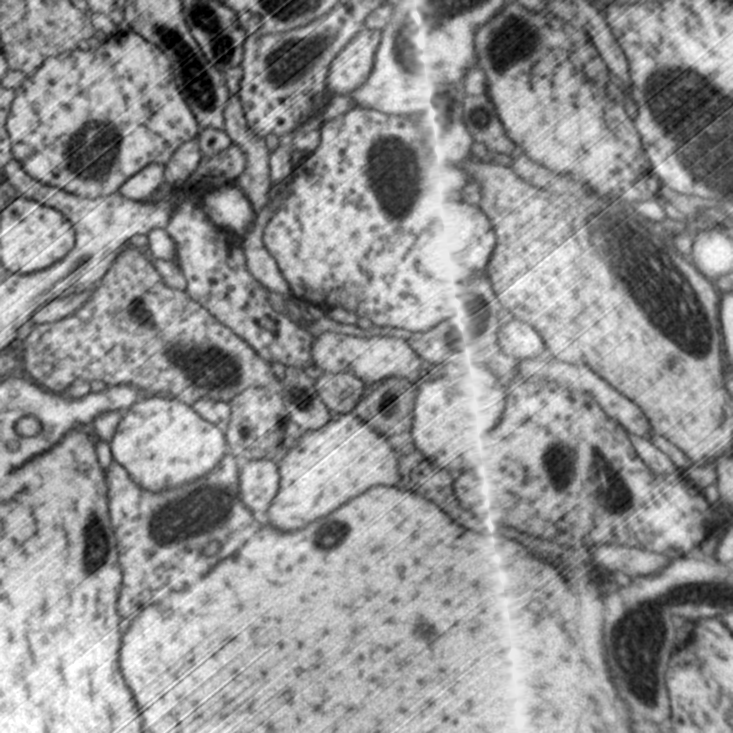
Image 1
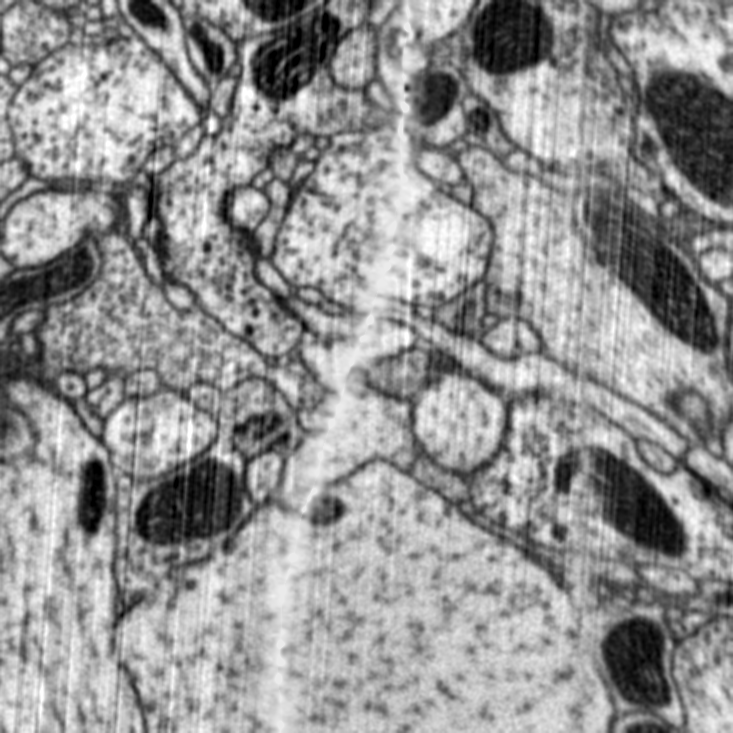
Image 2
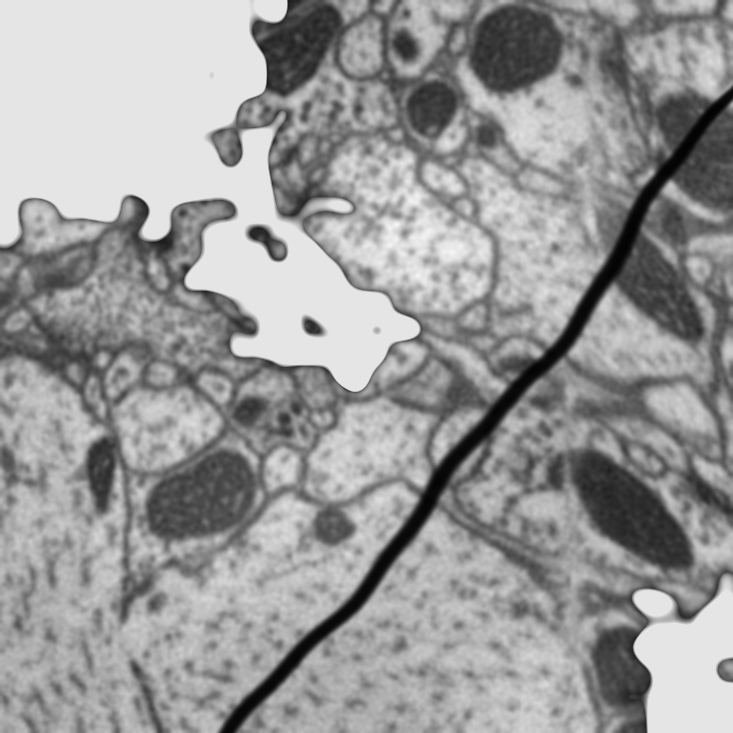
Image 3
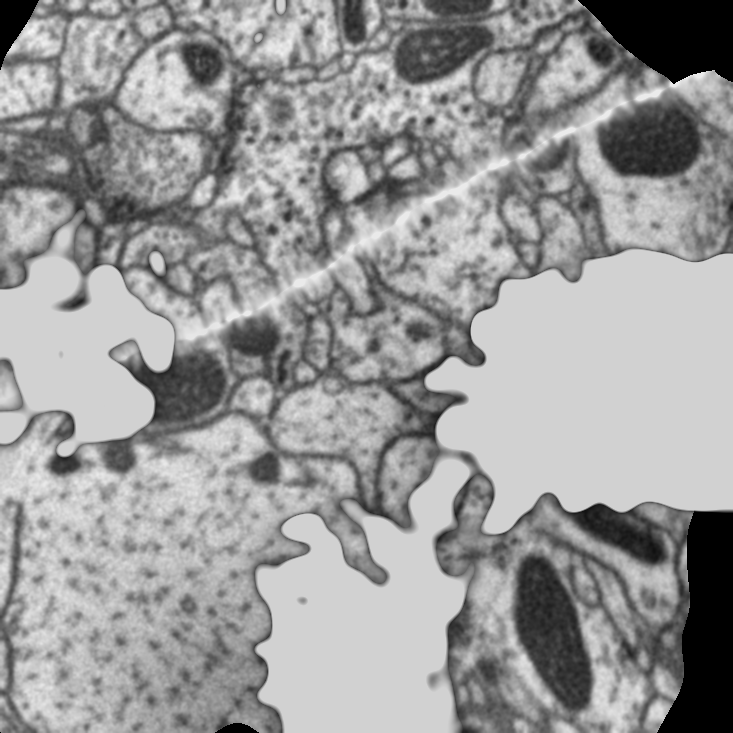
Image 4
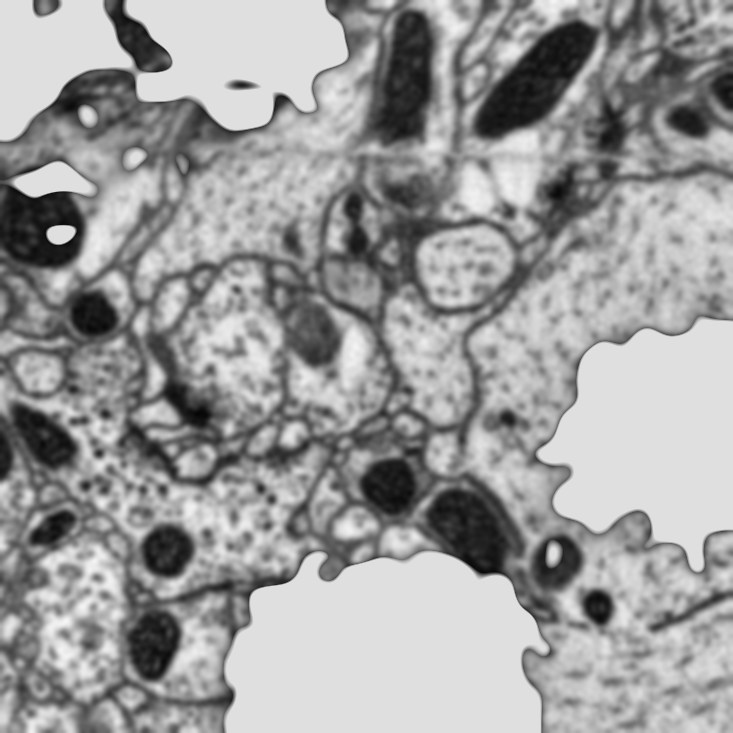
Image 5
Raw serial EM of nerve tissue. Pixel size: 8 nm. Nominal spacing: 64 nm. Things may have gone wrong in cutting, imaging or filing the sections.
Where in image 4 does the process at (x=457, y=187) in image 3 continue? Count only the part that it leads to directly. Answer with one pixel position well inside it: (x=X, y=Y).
(x=521, y=218)

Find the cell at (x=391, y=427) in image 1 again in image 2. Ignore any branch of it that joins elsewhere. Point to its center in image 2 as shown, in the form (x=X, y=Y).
(x=405, y=376)

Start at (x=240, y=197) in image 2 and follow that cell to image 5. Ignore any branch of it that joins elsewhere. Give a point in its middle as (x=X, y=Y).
(x=197, y=463)

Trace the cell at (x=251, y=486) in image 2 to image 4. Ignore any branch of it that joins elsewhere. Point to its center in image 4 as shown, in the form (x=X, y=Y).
(x=256, y=397)

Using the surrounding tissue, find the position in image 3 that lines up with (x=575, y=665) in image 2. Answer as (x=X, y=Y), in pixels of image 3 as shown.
(x=564, y=668)

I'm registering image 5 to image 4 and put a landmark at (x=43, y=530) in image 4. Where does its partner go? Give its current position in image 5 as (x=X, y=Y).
(x=664, y=590)

